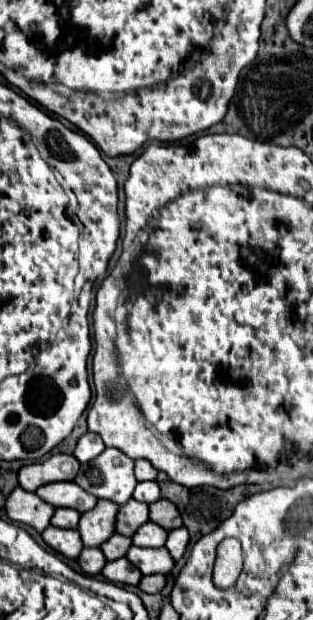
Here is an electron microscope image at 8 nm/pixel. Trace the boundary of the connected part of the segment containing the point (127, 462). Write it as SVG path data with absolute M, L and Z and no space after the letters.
M104 449L96 459L82 463L76 479L74 479L84 491L96 495L98 499L110 499L118 505L124 505L136 487L136 477L134 477L134 459L130 459L128 455L122 455L122 451L116 449Z

